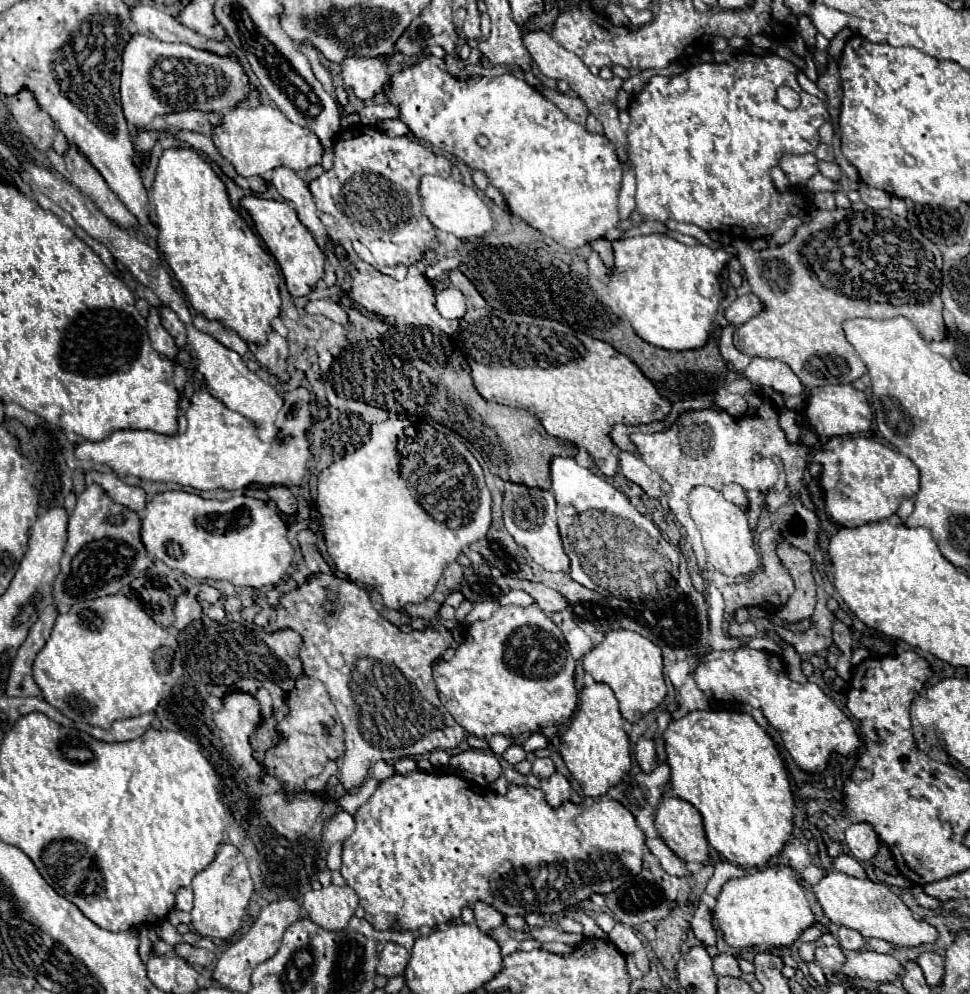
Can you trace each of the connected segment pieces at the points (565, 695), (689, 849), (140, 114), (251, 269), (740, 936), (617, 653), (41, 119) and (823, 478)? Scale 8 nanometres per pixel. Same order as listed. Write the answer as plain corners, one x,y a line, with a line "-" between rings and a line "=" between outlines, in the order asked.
501,606
491,618
471,624
465,642
455,650
455,656
447,662
439,662
433,668
433,678
439,690
439,698
451,716
469,734
477,738
491,738
493,734
519,736
523,732
537,732
547,726
559,726
567,722
577,708
575,690
575,660
569,654
565,640
555,634
551,620
537,608
=
665,798
655,816
655,828
661,840
683,862
705,862
709,842
703,832
701,814
695,806
681,798
=
133,34
123,50
121,104
127,122
135,128
147,128
155,116
169,112
231,110
247,98
249,88
251,80
237,54
217,56
189,44
167,44
141,34
=
191,148
165,150
153,188
149,192
153,204
153,220
159,228
157,244
167,260
175,278
181,282
191,306
209,320
219,320
227,328
235,330
247,344
265,344
265,336
271,332
271,320
281,312
279,298
279,270
275,258
261,246
261,240
245,224
241,214
229,204
225,184
213,172
213,168
=
769,866
723,884
717,906
713,908
713,926
721,930
725,942
735,948
749,946
791,946
793,940
813,924
813,912
805,892
787,866
=
631,630
607,632
603,642
583,656
583,668
593,676
593,680
611,686
615,698
619,700
621,714
627,722
637,722
643,714
659,706
667,694
667,686
663,680
661,648
=
23,90
11,98
11,114
21,126
21,132
33,142
35,150
47,154
55,138
55,128
49,114
39,110
29,90
=
835,436
823,450
811,456
811,462
821,464
819,486
825,494
827,516
845,528
889,518
905,498
915,496
919,490
915,464
907,456
865,436

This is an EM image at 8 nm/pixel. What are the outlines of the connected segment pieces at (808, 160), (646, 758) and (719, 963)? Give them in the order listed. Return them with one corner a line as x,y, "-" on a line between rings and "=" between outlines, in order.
785,154
779,162
779,168
785,172
791,186
799,186
805,184
817,172
817,158
815,154
803,154
803,156
=
641,738
635,748
633,748
633,754
635,754
635,760
637,764
641,766
641,770
645,774
653,772
659,762
657,762
657,752
655,752
655,740
647,740
647,738
=
717,954
713,958
713,972
717,976
735,976
735,978
741,976
737,958
735,956
729,956
729,954

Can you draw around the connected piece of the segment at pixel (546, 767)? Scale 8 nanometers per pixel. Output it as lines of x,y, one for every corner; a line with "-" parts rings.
535,758
535,760
533,760
533,774
535,774
539,780
551,776
553,772
555,772
555,766
553,766
551,758

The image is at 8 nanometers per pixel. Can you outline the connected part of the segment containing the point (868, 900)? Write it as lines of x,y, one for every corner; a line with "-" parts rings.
827,872
819,884
813,884
811,892
825,918
835,926
857,930
865,938
881,938
895,946
919,946
937,938
937,930
925,920
915,920
911,910
881,882
871,882
869,878
861,880
841,872

